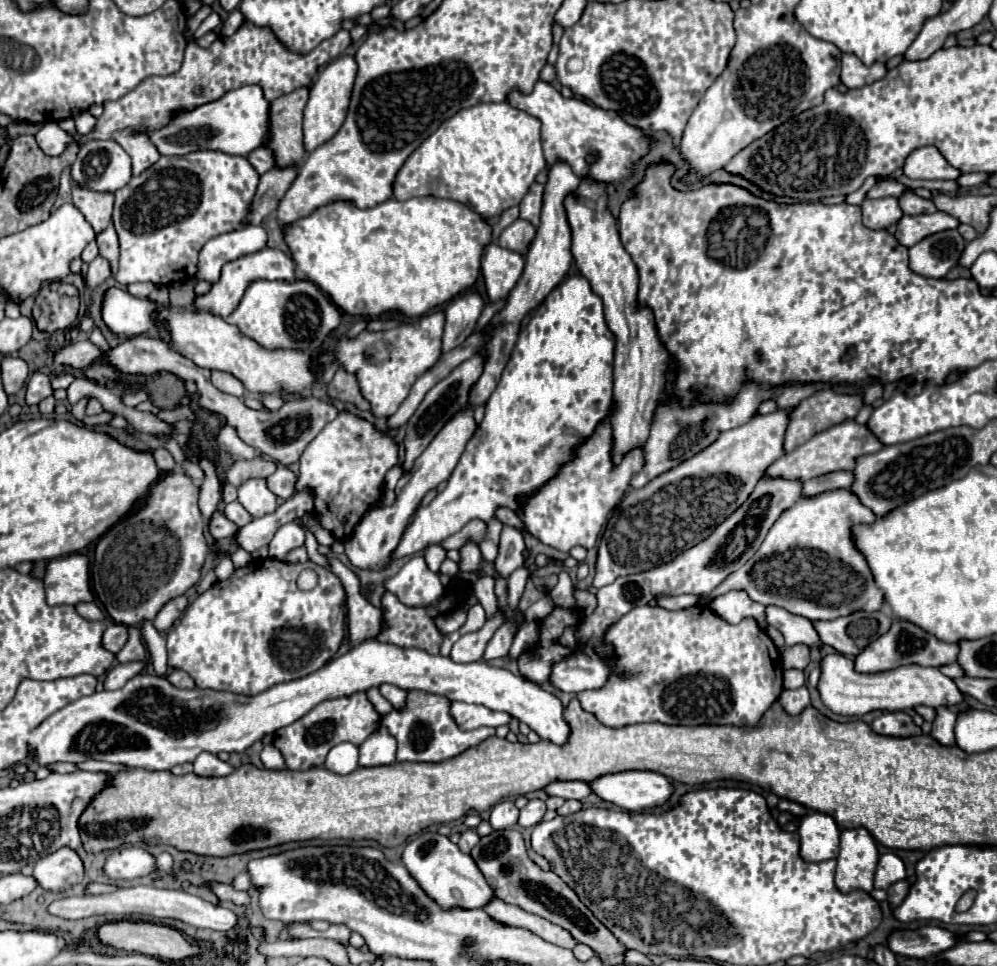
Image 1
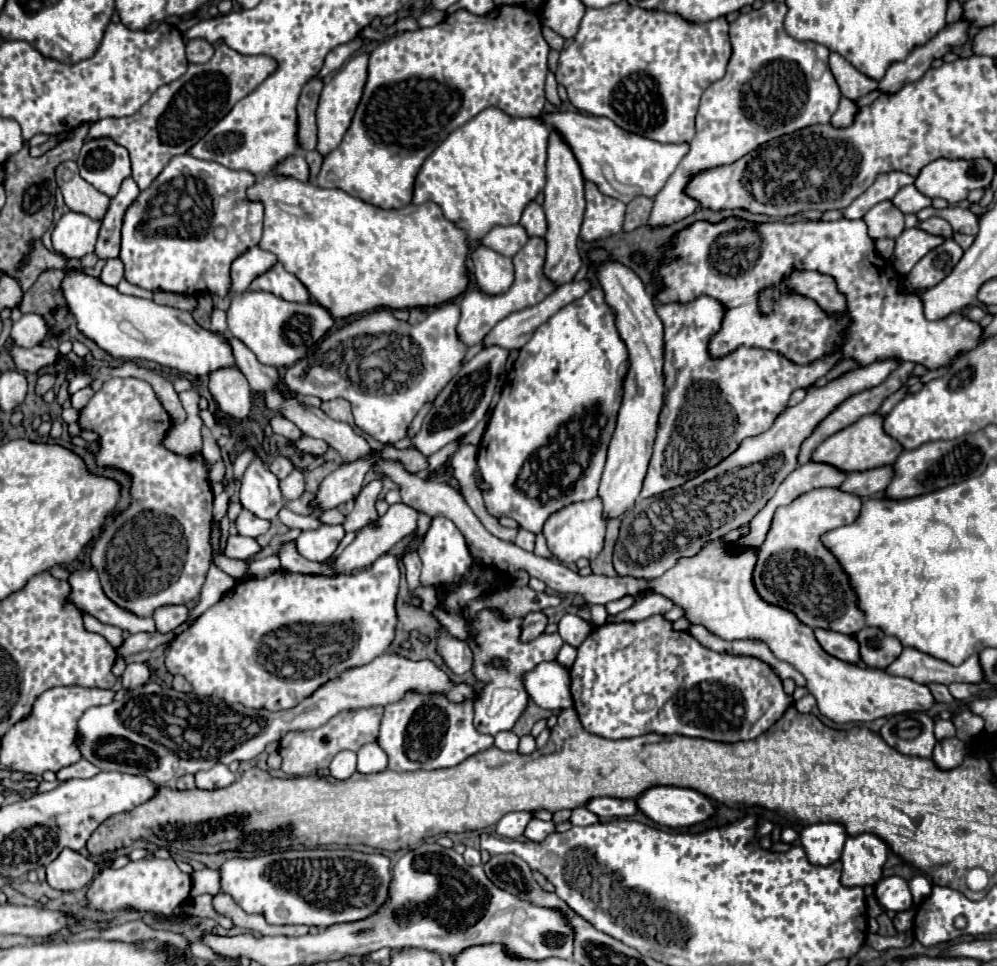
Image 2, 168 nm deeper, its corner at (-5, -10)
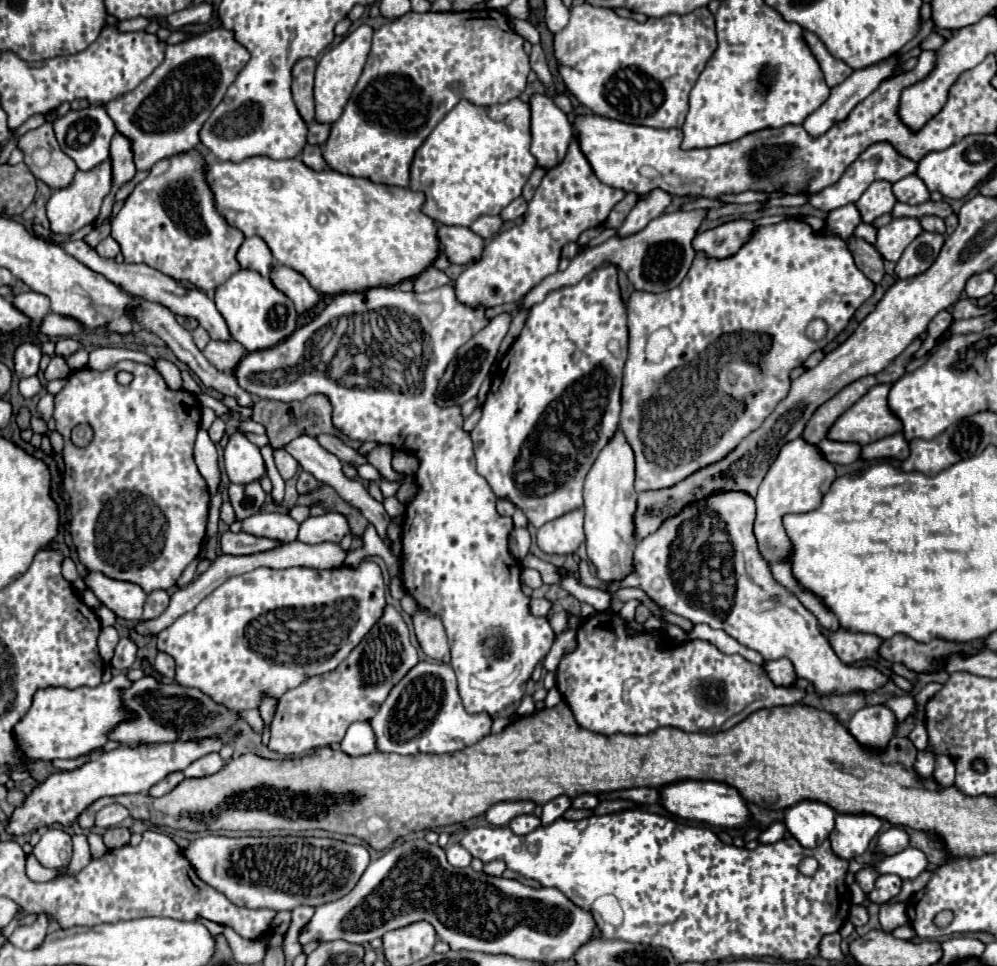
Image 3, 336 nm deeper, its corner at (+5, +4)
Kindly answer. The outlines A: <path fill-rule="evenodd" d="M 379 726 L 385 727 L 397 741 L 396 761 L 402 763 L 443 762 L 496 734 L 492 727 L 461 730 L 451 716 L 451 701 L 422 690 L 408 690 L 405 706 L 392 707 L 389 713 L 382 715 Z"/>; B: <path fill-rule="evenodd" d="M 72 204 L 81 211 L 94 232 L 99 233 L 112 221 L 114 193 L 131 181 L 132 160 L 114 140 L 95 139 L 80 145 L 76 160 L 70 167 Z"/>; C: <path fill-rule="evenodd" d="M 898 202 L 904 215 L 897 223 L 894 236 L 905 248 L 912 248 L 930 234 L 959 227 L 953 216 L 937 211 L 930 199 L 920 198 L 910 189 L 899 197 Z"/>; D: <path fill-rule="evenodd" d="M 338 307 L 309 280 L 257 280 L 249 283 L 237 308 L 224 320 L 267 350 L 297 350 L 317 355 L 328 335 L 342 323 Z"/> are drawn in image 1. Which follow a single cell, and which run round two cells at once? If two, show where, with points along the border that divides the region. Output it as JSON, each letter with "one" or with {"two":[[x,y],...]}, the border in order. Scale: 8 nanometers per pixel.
{"A":"one","B":{"two":[[73,181],[98,191],[110,191],[113,193]]},"C":{"two":[[937,211],[920,213],[904,215]]},"D":"one"}

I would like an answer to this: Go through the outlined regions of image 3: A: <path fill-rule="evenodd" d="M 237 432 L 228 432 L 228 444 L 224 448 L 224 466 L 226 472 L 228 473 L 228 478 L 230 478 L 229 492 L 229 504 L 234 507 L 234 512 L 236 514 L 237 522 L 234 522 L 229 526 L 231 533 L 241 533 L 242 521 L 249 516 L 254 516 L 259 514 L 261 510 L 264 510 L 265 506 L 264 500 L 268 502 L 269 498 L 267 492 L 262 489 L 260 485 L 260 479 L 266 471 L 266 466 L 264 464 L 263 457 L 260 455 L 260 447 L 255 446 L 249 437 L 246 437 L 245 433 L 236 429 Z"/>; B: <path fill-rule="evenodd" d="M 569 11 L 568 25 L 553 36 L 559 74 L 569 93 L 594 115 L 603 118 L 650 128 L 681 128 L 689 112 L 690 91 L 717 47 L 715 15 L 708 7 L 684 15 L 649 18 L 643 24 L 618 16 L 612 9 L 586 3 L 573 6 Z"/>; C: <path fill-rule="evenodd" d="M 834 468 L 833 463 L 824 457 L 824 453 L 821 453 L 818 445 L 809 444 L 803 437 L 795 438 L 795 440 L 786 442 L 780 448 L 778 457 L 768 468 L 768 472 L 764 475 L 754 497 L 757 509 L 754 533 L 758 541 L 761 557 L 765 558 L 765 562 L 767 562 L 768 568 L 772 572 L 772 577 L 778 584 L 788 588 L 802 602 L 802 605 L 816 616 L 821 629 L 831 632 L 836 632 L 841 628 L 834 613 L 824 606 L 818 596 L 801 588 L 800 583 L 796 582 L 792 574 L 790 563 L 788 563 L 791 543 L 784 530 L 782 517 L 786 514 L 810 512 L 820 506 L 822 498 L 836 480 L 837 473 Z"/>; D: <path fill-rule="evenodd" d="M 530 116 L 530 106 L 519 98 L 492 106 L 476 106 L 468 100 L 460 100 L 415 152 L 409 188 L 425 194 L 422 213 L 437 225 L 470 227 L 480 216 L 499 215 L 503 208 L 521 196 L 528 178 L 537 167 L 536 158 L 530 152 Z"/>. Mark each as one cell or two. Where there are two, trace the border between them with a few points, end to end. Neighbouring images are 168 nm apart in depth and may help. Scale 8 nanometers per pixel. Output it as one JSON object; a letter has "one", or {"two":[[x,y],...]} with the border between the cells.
{"A":{"two":[[258,481],[252,480],[246,484],[230,483]]},"B":"one","C":"one","D":"one"}

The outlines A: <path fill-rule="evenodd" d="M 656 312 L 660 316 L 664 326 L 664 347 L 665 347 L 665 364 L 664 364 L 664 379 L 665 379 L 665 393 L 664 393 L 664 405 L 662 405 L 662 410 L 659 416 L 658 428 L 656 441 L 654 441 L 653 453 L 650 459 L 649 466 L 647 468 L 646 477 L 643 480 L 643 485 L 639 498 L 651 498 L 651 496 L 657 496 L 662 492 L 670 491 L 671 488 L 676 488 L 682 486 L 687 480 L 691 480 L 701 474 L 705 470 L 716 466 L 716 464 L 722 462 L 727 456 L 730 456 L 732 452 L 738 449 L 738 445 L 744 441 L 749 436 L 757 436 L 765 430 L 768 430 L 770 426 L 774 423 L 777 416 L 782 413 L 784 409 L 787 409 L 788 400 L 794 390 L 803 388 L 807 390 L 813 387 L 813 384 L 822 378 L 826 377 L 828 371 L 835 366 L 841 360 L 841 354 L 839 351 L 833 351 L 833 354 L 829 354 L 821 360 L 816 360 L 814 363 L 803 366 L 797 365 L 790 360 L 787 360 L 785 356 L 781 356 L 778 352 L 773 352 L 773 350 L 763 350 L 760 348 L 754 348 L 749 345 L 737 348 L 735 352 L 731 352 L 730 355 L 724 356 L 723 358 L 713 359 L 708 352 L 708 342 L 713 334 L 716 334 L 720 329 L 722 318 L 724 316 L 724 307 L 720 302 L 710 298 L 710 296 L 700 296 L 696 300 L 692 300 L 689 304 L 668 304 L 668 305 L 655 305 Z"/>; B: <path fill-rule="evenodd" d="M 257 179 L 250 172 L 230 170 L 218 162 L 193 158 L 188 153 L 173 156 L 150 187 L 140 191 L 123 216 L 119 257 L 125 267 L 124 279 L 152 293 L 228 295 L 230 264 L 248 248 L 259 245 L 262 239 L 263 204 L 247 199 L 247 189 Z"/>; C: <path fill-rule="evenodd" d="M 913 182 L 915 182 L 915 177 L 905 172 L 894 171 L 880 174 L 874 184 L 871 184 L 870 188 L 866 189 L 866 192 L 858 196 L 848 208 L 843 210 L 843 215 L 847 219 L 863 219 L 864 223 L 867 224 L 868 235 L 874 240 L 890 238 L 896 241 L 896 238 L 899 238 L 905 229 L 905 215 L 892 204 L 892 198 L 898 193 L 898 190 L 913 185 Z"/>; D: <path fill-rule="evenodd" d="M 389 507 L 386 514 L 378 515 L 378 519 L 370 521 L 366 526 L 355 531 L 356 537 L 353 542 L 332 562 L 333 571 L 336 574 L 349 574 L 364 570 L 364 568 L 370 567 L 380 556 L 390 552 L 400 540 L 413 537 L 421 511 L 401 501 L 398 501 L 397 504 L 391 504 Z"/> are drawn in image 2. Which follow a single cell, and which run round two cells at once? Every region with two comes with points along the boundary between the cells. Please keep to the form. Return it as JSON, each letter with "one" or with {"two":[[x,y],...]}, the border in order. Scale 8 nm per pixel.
{"A":"one","B":"one","C":{"two":[[891,201],[884,200],[876,203],[863,218]]},"D":"one"}

